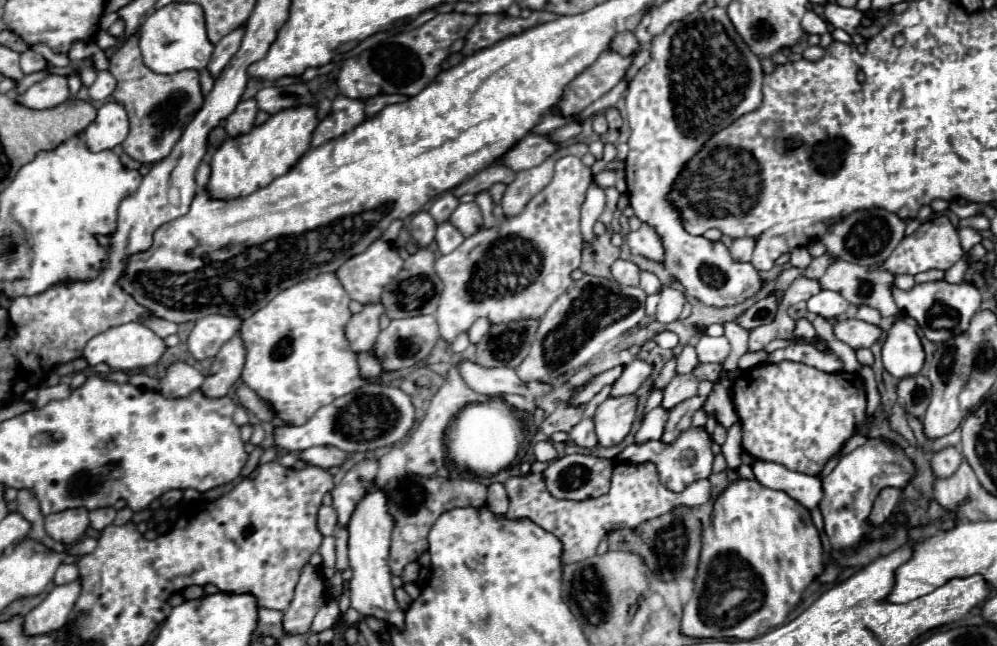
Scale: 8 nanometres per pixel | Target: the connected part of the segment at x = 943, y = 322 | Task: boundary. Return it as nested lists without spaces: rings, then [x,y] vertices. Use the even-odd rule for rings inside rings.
[[[933,281],[933,283],[915,285],[911,291],[901,291],[895,287],[895,303],[903,315],[913,317],[919,323],[919,327],[923,329],[923,333],[929,341],[945,343],[951,337],[957,337],[967,331],[969,321],[979,311],[981,293],[971,283],[949,285],[945,281]]]

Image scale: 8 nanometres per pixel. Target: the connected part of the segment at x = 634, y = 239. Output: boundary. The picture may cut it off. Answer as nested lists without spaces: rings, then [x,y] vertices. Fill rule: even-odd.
[[[645,223],[641,225],[639,231],[633,231],[627,235],[627,243],[635,255],[655,259],[655,261],[663,261],[663,247],[659,243],[659,237]]]

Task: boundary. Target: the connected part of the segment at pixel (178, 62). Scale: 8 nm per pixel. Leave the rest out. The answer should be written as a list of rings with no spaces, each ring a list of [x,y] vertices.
[[[169,3],[147,15],[139,27],[139,47],[143,61],[155,73],[177,73],[183,69],[205,69],[209,65],[213,45],[205,33],[203,9],[197,3]]]

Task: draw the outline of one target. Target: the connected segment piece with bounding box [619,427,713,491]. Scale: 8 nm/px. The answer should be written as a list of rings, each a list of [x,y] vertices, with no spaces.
[[[689,427],[679,433],[679,437],[673,443],[663,441],[647,441],[647,443],[635,443],[623,449],[619,455],[619,461],[639,465],[639,463],[653,463],[659,471],[659,481],[671,489],[671,491],[683,491],[693,481],[705,479],[711,475],[713,465],[713,451],[711,451],[711,435],[705,427]]]

